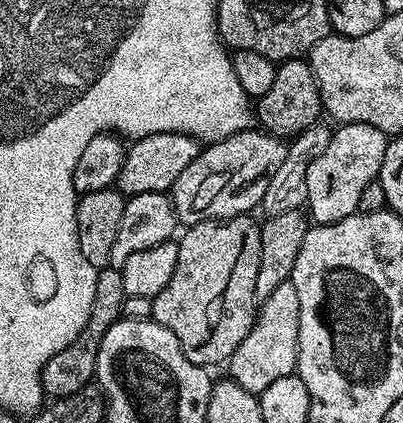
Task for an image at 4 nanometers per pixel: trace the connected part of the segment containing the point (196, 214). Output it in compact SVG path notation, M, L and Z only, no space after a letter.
M262 128L239 130L222 142L204 145L200 154L177 176L170 188L171 202L175 206L175 217L184 227L195 226L198 222L213 222L217 218L235 218L239 214L250 215L251 209L258 207L265 196L265 188L269 188L269 180L281 168L281 160L285 160L288 143L267 133Z

